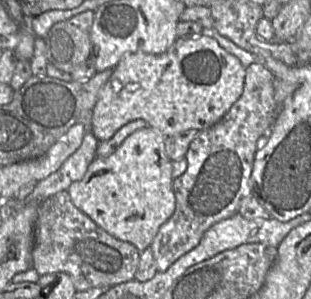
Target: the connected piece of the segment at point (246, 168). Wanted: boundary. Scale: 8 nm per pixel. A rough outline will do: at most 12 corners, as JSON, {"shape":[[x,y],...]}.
{"shape":[[246,67],[241,96],[200,130],[150,246],[158,271],[252,194],[277,114],[275,76]]}

